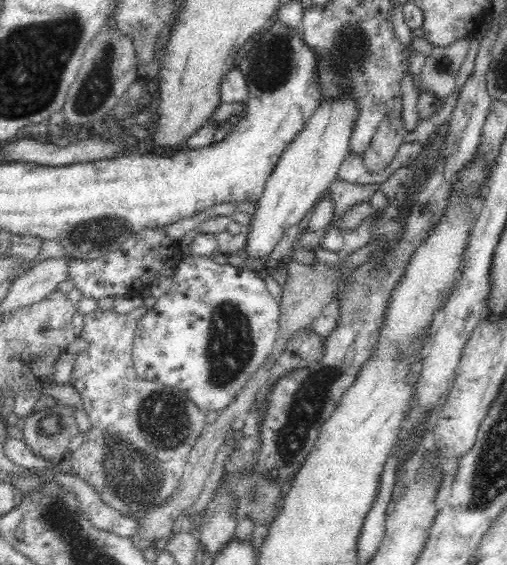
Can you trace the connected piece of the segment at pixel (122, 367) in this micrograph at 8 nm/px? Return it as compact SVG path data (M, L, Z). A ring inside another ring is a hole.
M142 305L128 314L118 314L114 309L110 309L109 311L96 309L94 312L88 313L88 315L83 315L84 329L82 333L80 333L79 338L86 341L87 347L84 351L76 353L73 372L71 377L67 380L67 382L72 384L76 388L76 391L80 393L83 409L86 411L89 423L92 426L92 429L85 434L84 441L78 446L78 449L70 452L71 461L67 463L67 467L72 473L86 480L96 490L96 493L100 495L106 505L113 507L116 511L119 511L125 516L138 516L151 508L160 506L174 493L180 478L183 476L184 466L186 465L190 450L207 425L205 423L205 413L202 412L192 400L188 399L188 396L184 395L182 390L165 386L158 382L148 380L141 381L138 374L136 374L133 365L133 340L139 320L146 312L147 309Z

